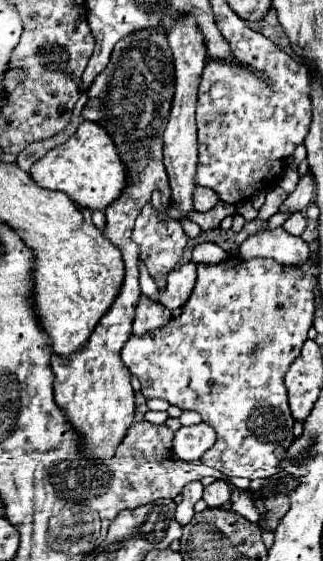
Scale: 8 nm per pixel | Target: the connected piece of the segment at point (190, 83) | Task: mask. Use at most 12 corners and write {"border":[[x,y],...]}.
{"border":[[195,22],[167,34],[175,96],[163,134],[171,206],[195,212],[195,102],[205,68]]}

